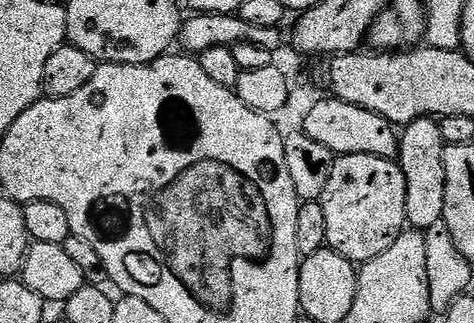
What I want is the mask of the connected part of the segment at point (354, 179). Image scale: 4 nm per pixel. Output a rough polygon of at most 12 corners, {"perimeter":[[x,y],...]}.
{"perimeter":[[337,157],[320,202],[326,246],[354,263],[407,229],[388,157]]}

